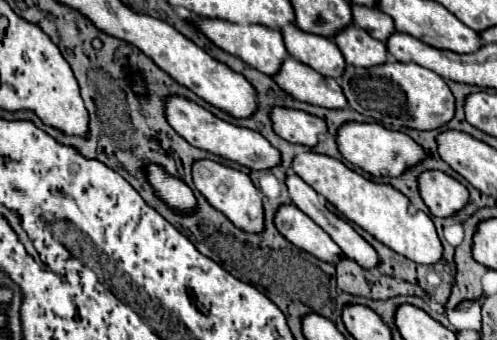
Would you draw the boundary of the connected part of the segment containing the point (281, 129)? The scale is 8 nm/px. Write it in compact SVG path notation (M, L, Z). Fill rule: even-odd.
M276 107L272 113L272 121L274 121L274 131L282 139L290 143L306 145L310 149L318 145L320 133L328 133L328 127L320 117L314 117L296 109Z

